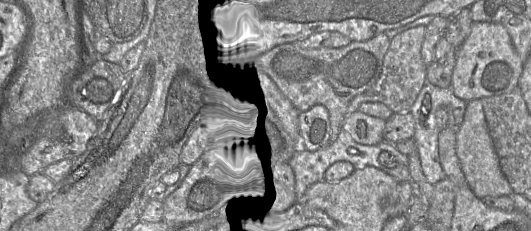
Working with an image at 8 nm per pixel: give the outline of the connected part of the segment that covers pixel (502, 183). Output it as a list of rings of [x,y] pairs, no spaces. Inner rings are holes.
[[[481,99],[467,102],[464,120],[457,128],[456,152],[465,179],[476,197],[485,199],[511,195],[513,190],[501,170],[499,156],[489,132]]]

